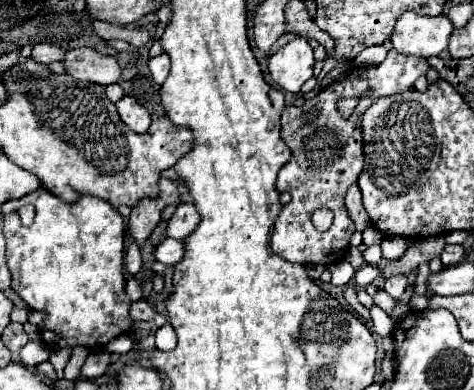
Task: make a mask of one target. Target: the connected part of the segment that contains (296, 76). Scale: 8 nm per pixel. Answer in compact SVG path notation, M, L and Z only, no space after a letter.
M297 37L269 57L269 75L281 89L299 93L301 85L313 77L313 65L311 45Z

